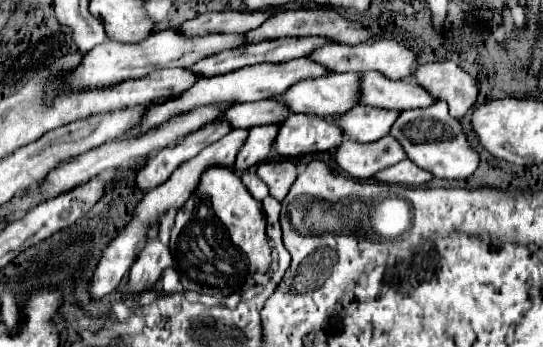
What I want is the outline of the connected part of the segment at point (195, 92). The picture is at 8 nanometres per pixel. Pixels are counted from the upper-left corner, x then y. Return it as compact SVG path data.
M300 58L300 60L290 60L286 64L256 64L254 68L240 68L238 72L230 72L226 76L212 76L212 78L204 78L204 80L198 80L190 90L186 90L180 98L176 100L170 100L162 106L154 106L146 112L146 118L142 120L142 124L136 130L138 132L146 132L162 122L166 122L168 118L176 116L176 114L182 114L182 112L188 112L196 106L208 106L208 104L220 104L220 102L252 102L252 100L264 100L264 98L272 98L272 96L278 96L278 94L284 94L290 86L294 86L296 82L300 80L308 80L308 78L320 78L320 76L326 76L330 74L328 68L324 68L322 64L314 62L314 60L306 60L306 58Z

